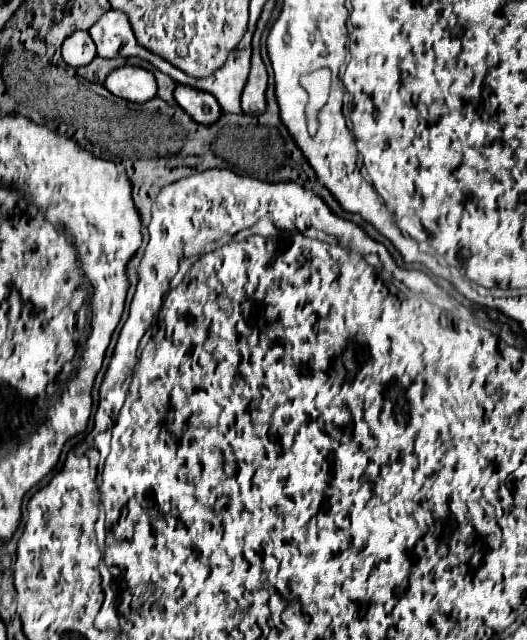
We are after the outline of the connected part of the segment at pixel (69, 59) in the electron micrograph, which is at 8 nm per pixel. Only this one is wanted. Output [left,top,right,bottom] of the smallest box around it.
[61,32,97,68]

